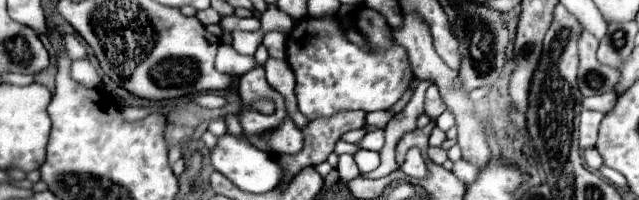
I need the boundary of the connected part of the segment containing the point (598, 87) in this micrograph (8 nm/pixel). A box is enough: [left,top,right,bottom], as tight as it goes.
[578,32,620,96]

